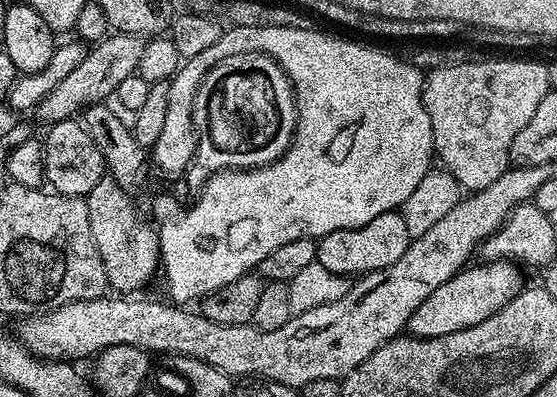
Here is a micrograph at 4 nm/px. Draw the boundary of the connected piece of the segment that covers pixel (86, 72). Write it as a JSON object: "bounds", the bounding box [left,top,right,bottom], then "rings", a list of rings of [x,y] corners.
{"bounds":[37,32,144,125],"rings":[[[128,32],[108,34],[88,51],[81,66],[77,66],[73,74],[66,76],[65,82],[58,84],[39,103],[37,115],[47,120],[48,125],[52,125],[62,120],[72,119],[76,114],[82,113],[84,108],[93,104],[102,104],[108,98],[114,97],[117,86],[121,86],[125,78],[136,75],[144,43],[144,37],[134,36]]]}

